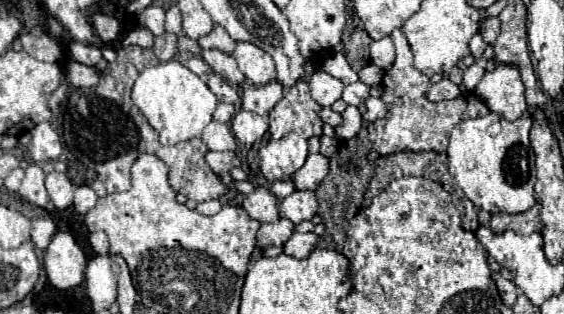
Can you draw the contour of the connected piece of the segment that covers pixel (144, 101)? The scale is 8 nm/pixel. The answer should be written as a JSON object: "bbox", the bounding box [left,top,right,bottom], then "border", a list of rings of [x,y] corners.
{"bbox":[131,59,221,145],"border":[[[177,59],[145,69],[133,85],[131,99],[147,117],[149,125],[159,133],[159,141],[163,145],[173,145],[177,141],[201,135],[205,125],[211,121],[211,115],[215,115],[215,109],[221,103],[211,93],[207,83],[201,81],[195,73],[191,73]]]}

